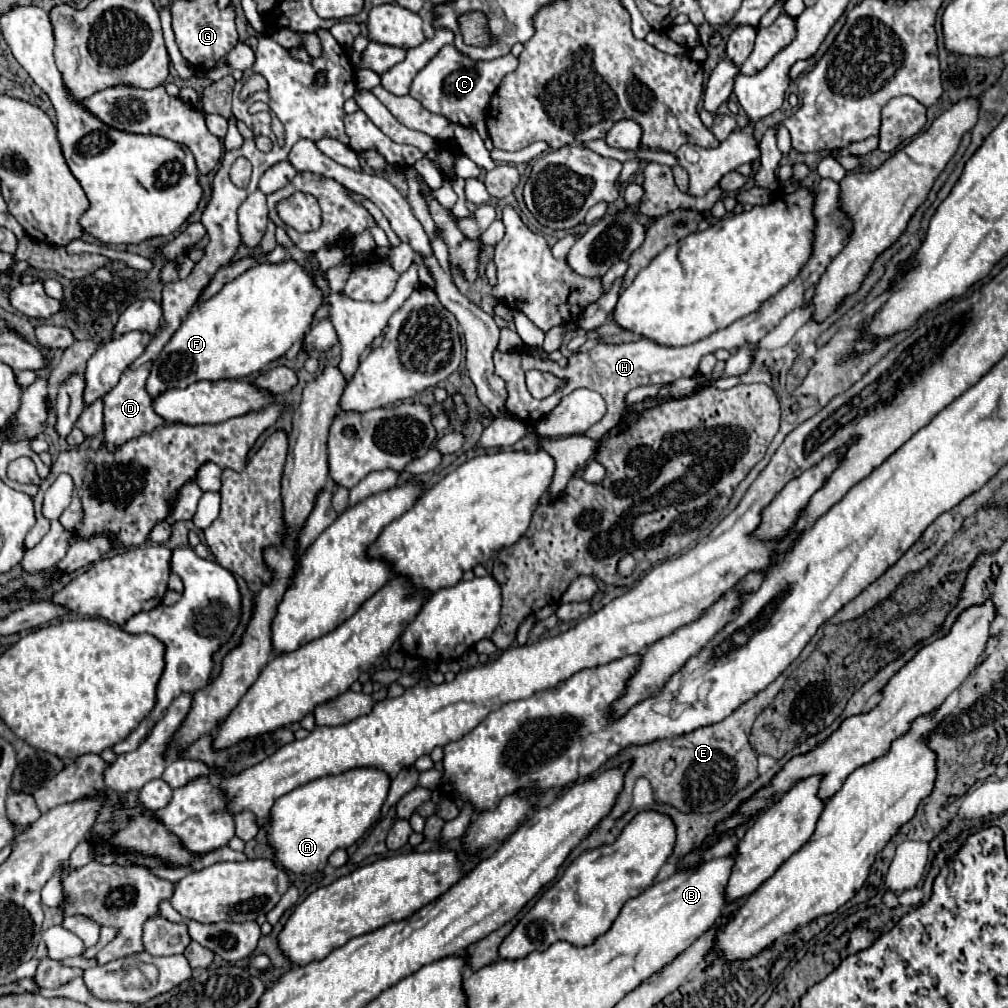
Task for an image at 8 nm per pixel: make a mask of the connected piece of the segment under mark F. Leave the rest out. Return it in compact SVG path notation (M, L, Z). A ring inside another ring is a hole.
M285 258L279 264L265 262L249 268L233 282L227 282L213 298L197 304L187 314L187 318L181 322L181 326L175 330L175 334L155 360L151 376L147 380L147 392L151 394L151 398L157 398L167 388L185 388L199 380L235 380L259 372L269 362L281 358L311 330L313 316L321 304L321 290L313 286L313 272L309 272L293 258Z

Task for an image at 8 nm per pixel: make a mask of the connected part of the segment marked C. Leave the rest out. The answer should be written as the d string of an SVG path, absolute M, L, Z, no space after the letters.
M449 44L449 46L443 46L437 52L437 56L413 78L409 96L419 100L423 108L427 108L429 112L441 114L455 124L475 126L479 120L485 118L489 100L495 94L501 80L505 78L505 74L513 72L517 64L519 62L513 54L507 54L489 62L475 62L469 56L457 52L453 44Z

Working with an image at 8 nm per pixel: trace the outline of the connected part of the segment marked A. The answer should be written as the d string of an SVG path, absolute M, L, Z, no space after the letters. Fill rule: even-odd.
M355 768L337 776L311 780L277 798L265 824L267 844L275 850L275 862L293 874L321 872L333 850L353 846L379 820L389 786L391 780L385 772Z

